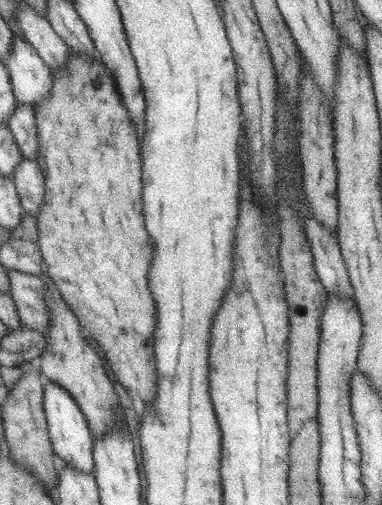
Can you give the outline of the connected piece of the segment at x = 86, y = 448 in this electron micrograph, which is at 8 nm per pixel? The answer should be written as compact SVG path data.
M50 382L43 389L42 407L45 413L48 437L53 453L60 457L68 467L73 467L80 473L92 473L94 469L92 449L95 438L91 437L85 417L77 408L73 397L70 397L69 393L61 386Z

